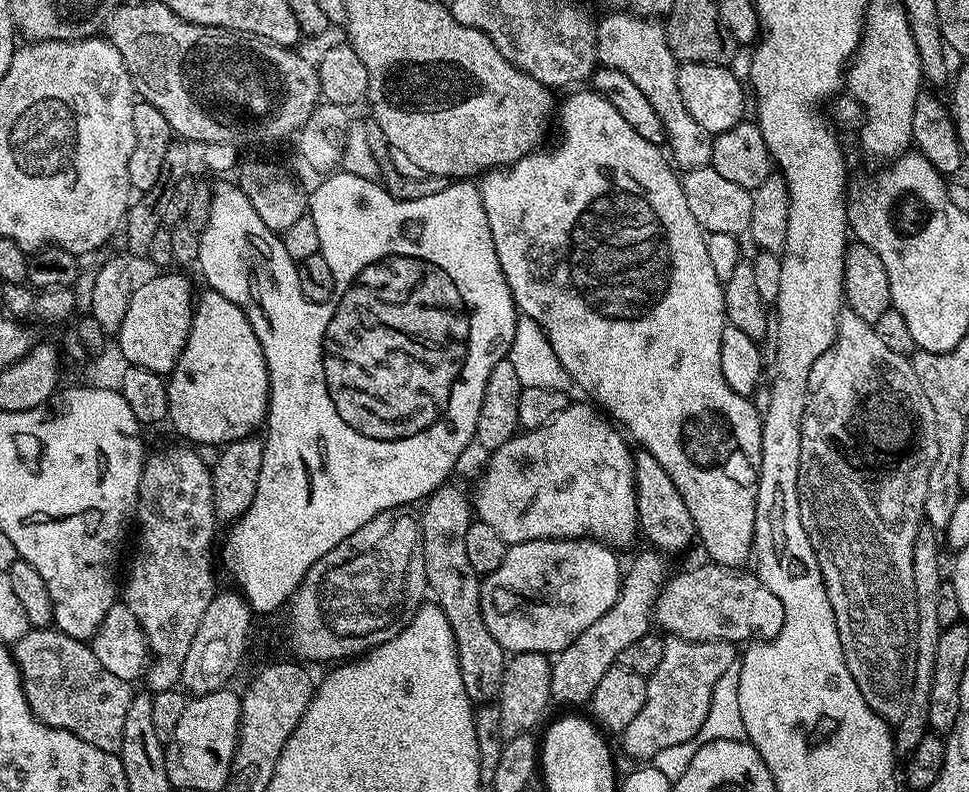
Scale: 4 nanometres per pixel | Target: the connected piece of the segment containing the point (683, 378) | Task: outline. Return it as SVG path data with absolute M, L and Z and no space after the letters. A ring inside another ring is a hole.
M585 90L576 92L565 100L561 99L558 104L558 124L559 120L560 141L553 148L545 147L543 150L529 152L521 160L483 173L478 180L482 206L486 210L490 234L494 238L494 250L498 254L498 262L502 266L514 302L523 315L534 318L534 322L542 326L550 346L554 346L558 362L570 374L573 385L577 389L580 387L582 391L589 392L593 396L591 399L633 441L636 439L643 451L658 458L662 470L670 474L670 482L678 486L678 494L682 494L682 502L686 502L690 518L694 518L699 543L704 543L704 548L708 551L707 559L713 564L721 564L727 568L743 569L747 565L744 563L747 560L749 563L753 559L756 543L754 522L762 466L764 422L761 412L755 409L751 399L730 390L726 378L722 378L720 343L722 330L726 327L724 285L710 267L710 253L706 251L704 241L706 233L701 228L698 218L690 214L681 177L670 163L669 157L657 145L646 142L642 134L630 130L626 118L622 118L622 114L618 114L618 110L614 110L614 106L606 102L606 98L594 91Z

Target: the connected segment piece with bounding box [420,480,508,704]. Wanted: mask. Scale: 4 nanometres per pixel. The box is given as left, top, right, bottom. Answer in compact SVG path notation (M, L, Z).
M448 480L425 499L420 512L423 564L429 593L436 598L437 607L446 614L455 634L456 652L463 686L473 703L491 703L501 690L502 678L508 661L507 653L486 629L481 614L481 577L470 564L466 551L466 533L473 519L472 504L461 484Z

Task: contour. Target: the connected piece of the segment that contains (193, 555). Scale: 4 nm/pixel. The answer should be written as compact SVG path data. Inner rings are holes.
M195 447L164 448L147 457L140 475L135 523L140 523L136 553L128 568L128 585L122 588L123 603L138 618L154 659L146 673L147 691L155 694L175 689L181 683L183 662L189 653L190 642L197 632L198 622L218 591L216 572L212 569L212 543L216 540L218 521L214 510L212 469L198 458Z

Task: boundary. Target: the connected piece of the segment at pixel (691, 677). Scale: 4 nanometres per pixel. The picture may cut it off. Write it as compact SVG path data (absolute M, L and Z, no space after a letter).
M665 639L662 663L654 675L647 677L646 702L622 734L625 754L633 756L636 762L648 762L660 750L695 740L698 730L702 730L702 722L706 722L706 714L710 714L710 702L714 698L718 678L722 678L730 662L737 659L737 645L729 644L727 640L694 642Z

